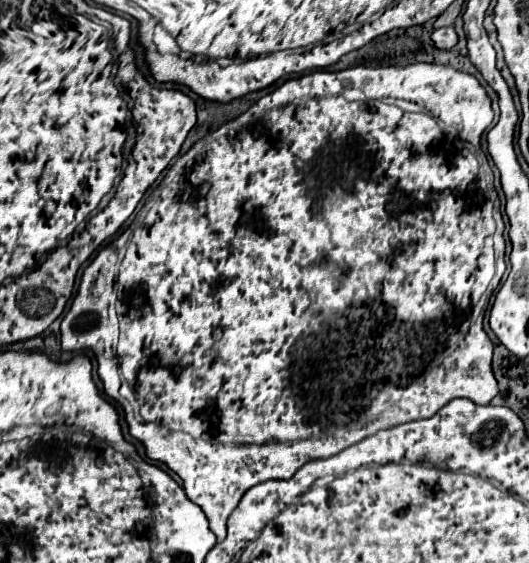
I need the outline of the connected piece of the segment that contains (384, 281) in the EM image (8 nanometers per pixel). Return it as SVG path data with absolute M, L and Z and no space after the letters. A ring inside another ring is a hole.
M356 65L337 73L313 71L297 79L289 79L273 93L261 97L249 111L225 127L209 133L185 155L181 155L167 171L159 187L151 193L147 205L137 215L135 223L127 229L127 235L121 233L115 237L85 267L77 295L61 321L61 347L65 351L91 349L97 355L97 373L107 391L115 391L113 399L123 405L130 434L145 445L149 459L169 465L169 469L173 469L183 479L185 493L205 511L217 541L225 537L225 521L249 487L269 479L289 479L309 459L335 455L337 451L343 451L345 447L381 429L431 417L451 399L467 397L477 405L485 405L491 403L491 399L499 393L495 375L491 371L493 343L483 329L487 303L506 270L506 264L503 263L505 224L493 184L493 171L486 153L481 149L481 135L491 125L491 121L491 99L479 81L473 75L447 65ZM345 89L349 89L351 97L345 93ZM397 101L409 107L399 107ZM117 281L123 283L121 303L115 303ZM445 325L453 325L455 331L451 331L449 341L443 343L443 333L447 331Z

